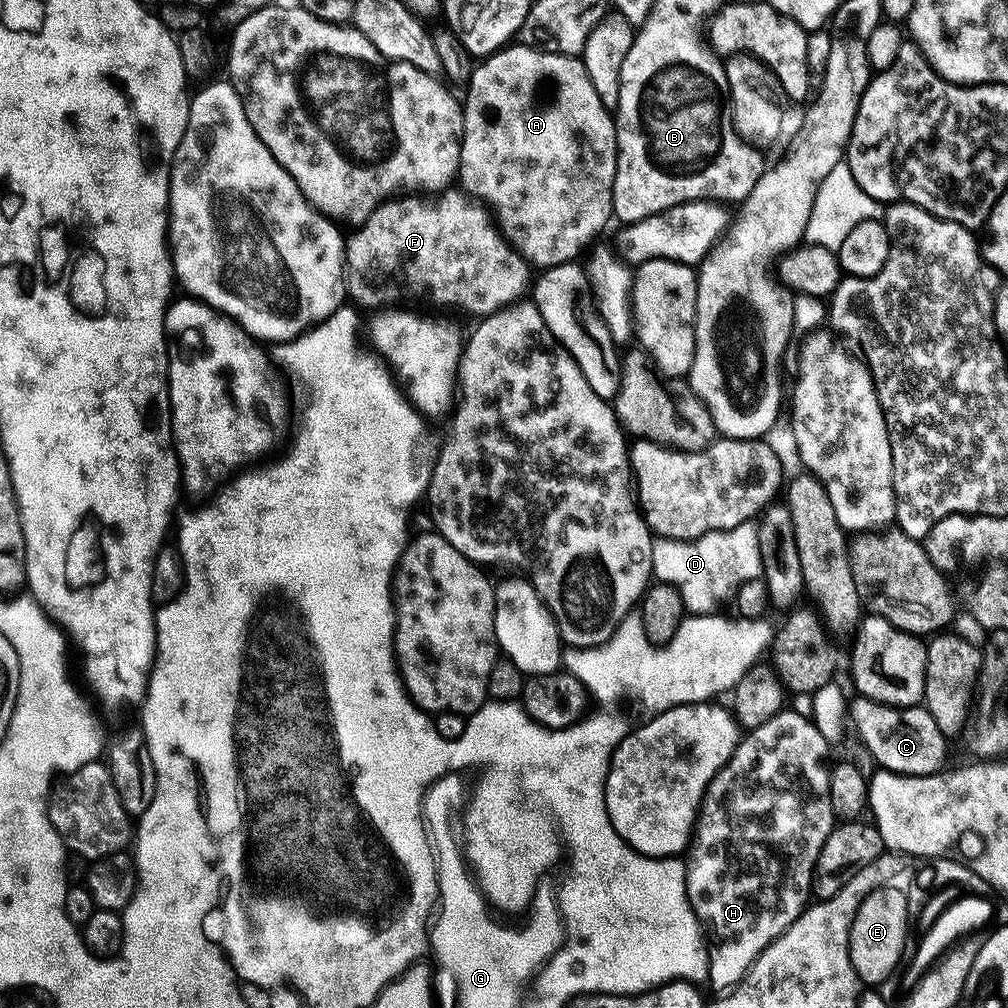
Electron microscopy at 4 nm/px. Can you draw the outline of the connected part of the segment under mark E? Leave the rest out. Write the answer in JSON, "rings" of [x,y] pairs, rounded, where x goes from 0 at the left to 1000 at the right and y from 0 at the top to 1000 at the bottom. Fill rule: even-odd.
{"rings":[[[872,881],[860,889],[855,899],[851,899],[851,907],[847,907],[847,915],[843,919],[841,941],[847,966],[851,966],[854,977],[870,978],[894,959],[896,939],[903,930],[902,890],[902,886],[895,881]]]}

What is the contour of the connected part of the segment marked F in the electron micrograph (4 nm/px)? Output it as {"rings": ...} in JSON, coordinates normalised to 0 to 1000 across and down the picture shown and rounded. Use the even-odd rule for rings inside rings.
{"rings":[[[441,189],[434,196],[386,196],[376,202],[367,216],[363,216],[363,220],[350,229],[353,231],[349,235],[344,235],[344,297],[354,307],[375,308],[380,304],[393,304],[401,300],[397,298],[421,297],[430,298],[433,302],[450,302],[469,310],[472,315],[479,315],[512,301],[521,293],[526,282],[524,260],[497,234],[475,201],[459,189],[448,189]]]}

